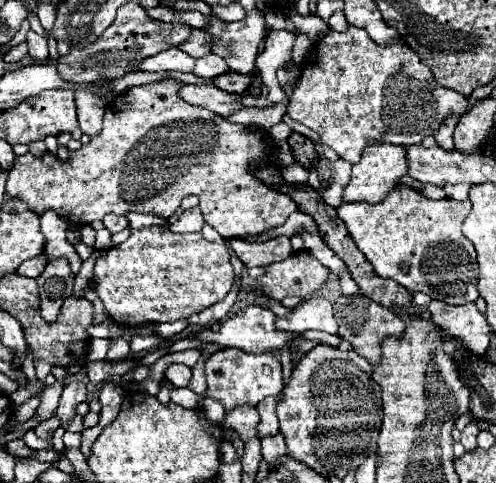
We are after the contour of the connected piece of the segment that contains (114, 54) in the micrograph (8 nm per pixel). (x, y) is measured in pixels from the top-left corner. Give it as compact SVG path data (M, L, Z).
M128 1L118 9L116 21L102 33L100 41L84 47L84 49L70 49L66 56L60 56L58 71L66 81L76 83L94 83L94 81L110 81L120 79L126 73L138 71L136 65L144 57L152 57L160 51L170 47L180 47L192 35L192 27L186 23L160 23L146 15L146 11L136 3Z

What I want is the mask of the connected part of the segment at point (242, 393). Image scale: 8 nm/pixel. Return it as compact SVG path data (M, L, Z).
M222 349L206 359L204 371L206 371L206 383L208 383L204 397L220 401L224 405L226 413L230 413L232 409L236 409L240 405L256 407L264 397L278 395L284 389L280 361L274 359L272 355L264 355L264 353L250 355L250 353L242 353L238 349Z

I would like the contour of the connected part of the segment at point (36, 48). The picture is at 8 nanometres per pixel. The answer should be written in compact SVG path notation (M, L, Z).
M28 31L28 55L36 63L44 63L48 59L48 39L42 35L36 35L34 31Z

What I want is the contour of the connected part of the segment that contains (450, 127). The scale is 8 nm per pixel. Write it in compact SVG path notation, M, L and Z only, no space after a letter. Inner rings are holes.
M446 117L444 125L440 127L440 131L436 133L436 141L442 149L448 149L452 151L454 149L454 143L452 143L452 133L454 133L454 127L458 123L458 117Z

